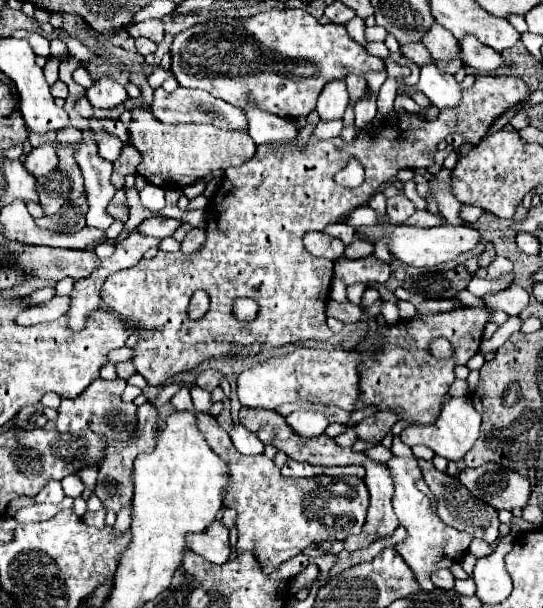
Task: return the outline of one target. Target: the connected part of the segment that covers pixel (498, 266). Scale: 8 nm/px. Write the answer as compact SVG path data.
M498 255L498 257L494 257L494 261L492 261L488 267L480 267L480 269L476 271L476 277L494 279L494 277L498 277L498 275L502 275L502 273L508 273L508 271L512 271L510 259Z

